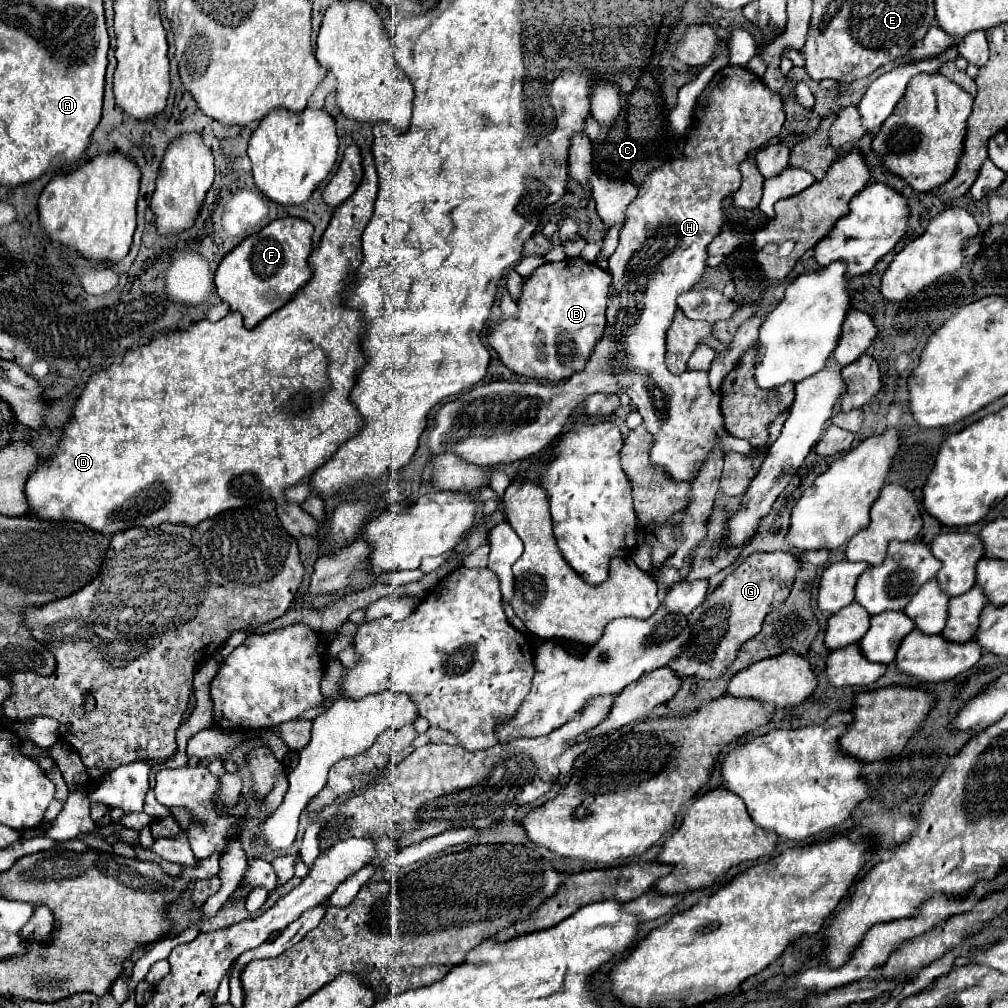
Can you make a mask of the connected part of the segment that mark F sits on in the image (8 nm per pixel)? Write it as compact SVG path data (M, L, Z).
M299 218L273 220L261 232L247 236L235 250L231 250L221 260L221 264L219 264L217 272L215 272L217 294L219 294L219 298L223 302L227 302L231 306L233 312L239 312L243 316L245 328L253 328L263 318L267 318L269 314L273 314L275 310L279 310L309 280L311 268L309 268L307 258L309 258L309 254L313 250L311 236L313 236L313 226L309 222L305 222L305 220L299 220Z

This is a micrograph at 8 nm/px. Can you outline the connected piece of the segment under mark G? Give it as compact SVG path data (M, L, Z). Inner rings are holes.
M757 552L745 558L741 566L687 616L689 640L685 642L681 654L667 664L667 668L677 672L677 676L719 678L723 668L735 660L739 646L761 632L763 618L785 602L797 570L797 558L787 552Z

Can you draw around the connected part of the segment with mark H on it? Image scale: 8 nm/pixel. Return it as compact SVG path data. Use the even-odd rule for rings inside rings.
M725 66L699 94L693 112L693 130L681 156L675 162L667 162L661 168L651 170L639 188L637 198L627 208L625 224L619 234L619 246L609 258L609 270L613 276L607 326L603 338L595 344L587 366L561 384L519 384L519 382L489 382L475 386L467 394L453 402L447 402L435 416L435 428L429 434L431 454L453 452L463 460L479 466L509 464L529 458L549 446L563 430L569 414L589 394L629 394L633 406L639 410L647 432L653 436L649 446L649 458L653 466L675 482L693 480L705 464L709 452L719 448L723 454L739 452L751 454L749 442L731 436L725 430L721 414L721 396L709 388L707 372L685 370L683 374L671 374L665 366L665 332L677 310L677 296L687 292L705 272L709 258L707 246L721 232L725 224L723 200L733 196L741 186L739 164L749 158L751 152L763 148L773 140L785 124L783 98L769 90L753 72L739 66Z

